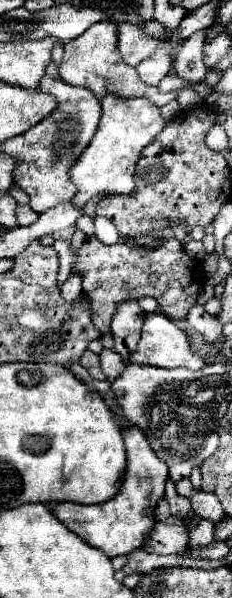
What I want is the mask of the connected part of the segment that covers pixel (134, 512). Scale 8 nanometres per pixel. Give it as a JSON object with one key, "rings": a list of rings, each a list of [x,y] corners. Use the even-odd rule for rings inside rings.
{"rings":[[[129,425],[121,429],[125,449],[127,449],[127,469],[121,481],[121,489],[115,497],[111,497],[105,503],[99,505],[81,505],[81,503],[57,503],[53,513],[55,517],[69,527],[73,533],[77,533],[85,543],[103,549],[109,557],[117,555],[129,555],[133,549],[143,545],[143,537],[153,529],[155,515],[153,509],[157,501],[165,493],[165,479],[167,465],[155,455],[155,451],[149,447],[145,433],[137,425]]]}

